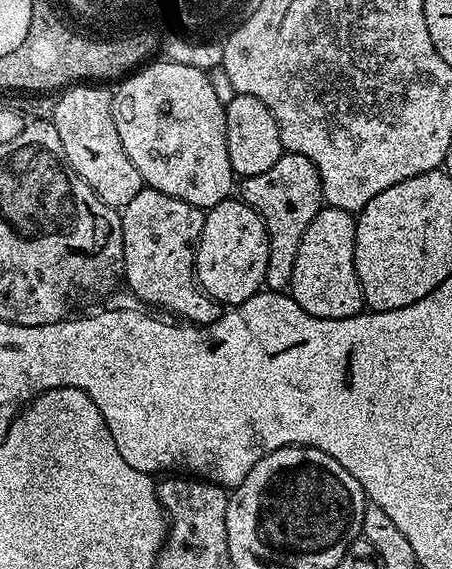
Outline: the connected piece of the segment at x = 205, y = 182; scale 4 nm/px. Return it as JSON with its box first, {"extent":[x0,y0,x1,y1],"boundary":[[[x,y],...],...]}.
{"extent":[113,62,237,208],"boundary":[[[155,62],[140,66],[116,86],[119,88],[114,88],[113,125],[117,125],[121,145],[125,145],[129,161],[137,165],[146,186],[189,201],[194,207],[213,208],[232,194],[237,183],[225,145],[225,105],[217,101],[208,72]]]}

